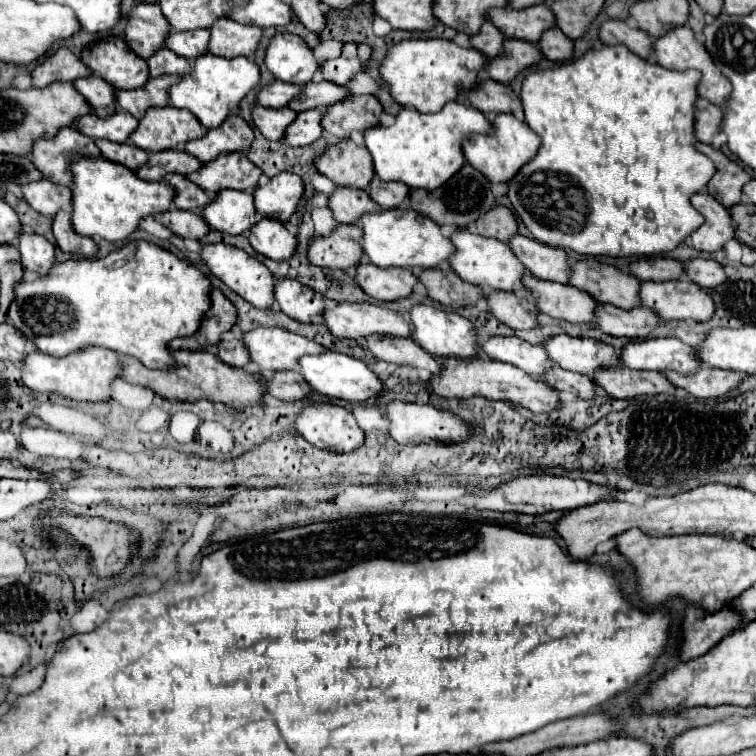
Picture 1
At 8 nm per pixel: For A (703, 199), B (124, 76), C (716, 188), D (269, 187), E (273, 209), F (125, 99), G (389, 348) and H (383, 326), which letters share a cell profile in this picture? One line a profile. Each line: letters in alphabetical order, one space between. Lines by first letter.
A
B
C
D E
F
G
H

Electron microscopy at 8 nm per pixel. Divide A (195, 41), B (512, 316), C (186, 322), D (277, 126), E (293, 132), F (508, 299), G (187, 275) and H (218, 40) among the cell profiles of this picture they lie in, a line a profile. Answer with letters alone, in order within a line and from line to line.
A
B F
C G
D
E
H

